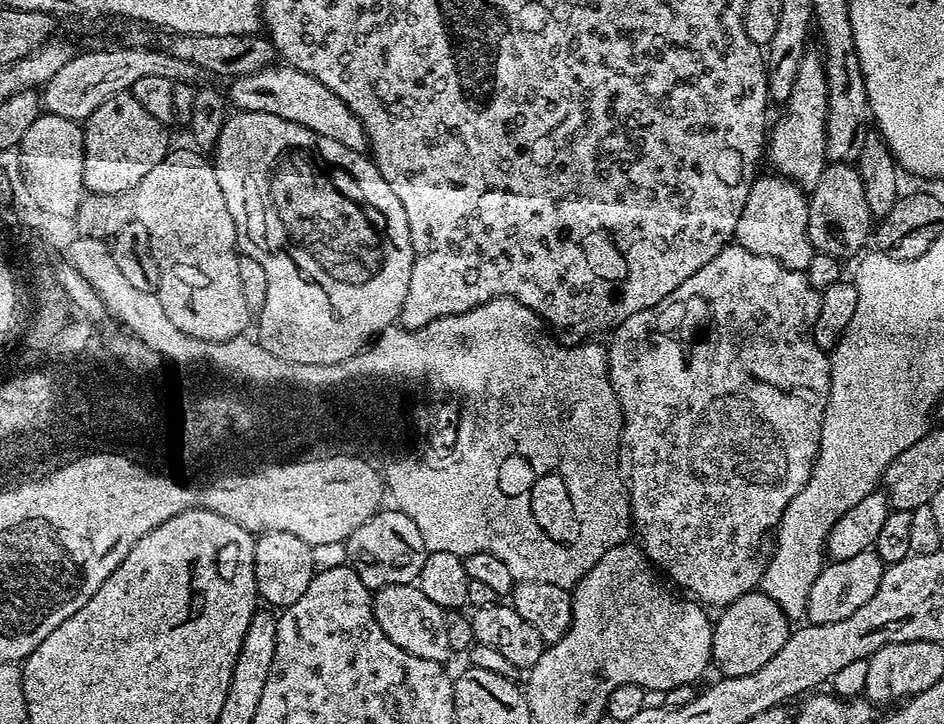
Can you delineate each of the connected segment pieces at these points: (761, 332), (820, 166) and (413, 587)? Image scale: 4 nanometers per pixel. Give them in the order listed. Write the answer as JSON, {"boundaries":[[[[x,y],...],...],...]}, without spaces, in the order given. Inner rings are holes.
{"boundaries":[[[[735,242],[727,244],[719,254],[714,258],[710,258],[710,262],[706,262],[706,266],[702,266],[702,270],[698,270],[698,274],[690,274],[690,278],[686,278],[686,282],[682,282],[682,286],[678,286],[678,290],[674,290],[666,298],[662,298],[662,302],[658,302],[654,306],[650,306],[646,310],[642,310],[638,314],[630,314],[630,318],[626,318],[621,324],[616,325],[611,333],[610,342],[607,341],[606,347],[608,350],[608,381],[612,384],[614,394],[618,398],[620,408],[624,412],[624,429],[620,432],[620,470],[626,481],[628,490],[628,498],[630,501],[630,520],[634,525],[634,532],[638,537],[638,543],[643,548],[644,553],[652,561],[653,565],[665,577],[669,576],[673,580],[671,583],[677,589],[683,590],[685,593],[691,594],[699,603],[705,606],[718,604],[725,606],[732,604],[736,599],[741,598],[747,592],[752,592],[758,588],[758,585],[764,579],[764,565],[766,563],[766,548],[764,552],[764,543],[769,543],[770,533],[779,524],[782,514],[786,510],[786,506],[790,506],[790,502],[794,498],[794,494],[798,494],[798,490],[802,490],[802,486],[806,486],[806,482],[812,473],[812,467],[816,461],[816,455],[820,449],[820,439],[822,438],[822,422],[826,414],[826,406],[830,398],[830,374],[832,373],[832,362],[829,353],[825,349],[819,348],[812,337],[812,327],[818,318],[818,310],[820,309],[820,293],[814,290],[814,286],[810,286],[807,275],[803,272],[795,272],[786,266],[782,266],[782,262],[778,262],[774,258],[768,258],[762,254],[752,254],[750,250],[746,250]],[[622,334],[628,336],[630,340],[634,340],[634,356],[622,356]]],[[[819,51],[804,53],[802,66],[798,68],[798,78],[794,80],[794,90],[783,105],[784,113],[775,117],[766,137],[766,160],[772,163],[773,173],[793,180],[805,190],[818,186],[824,169],[829,163],[826,154],[826,114],[828,113],[828,86],[824,58]]],[[[395,584],[379,589],[372,597],[372,609],[378,626],[382,626],[382,634],[394,642],[394,646],[402,646],[406,654],[414,654],[418,658],[433,660],[439,664],[447,661],[448,651],[452,648],[452,640],[448,637],[448,620],[445,609],[440,608],[416,584]]]]}

